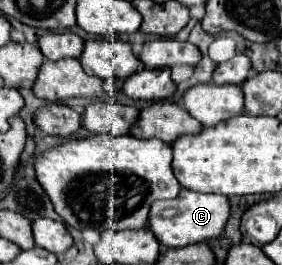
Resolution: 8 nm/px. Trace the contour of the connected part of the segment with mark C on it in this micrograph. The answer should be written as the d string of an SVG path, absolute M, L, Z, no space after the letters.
M182 189L176 199L152 203L148 215L148 229L154 233L154 237L162 247L184 247L218 237L224 231L228 217L230 217L230 203L224 195Z

